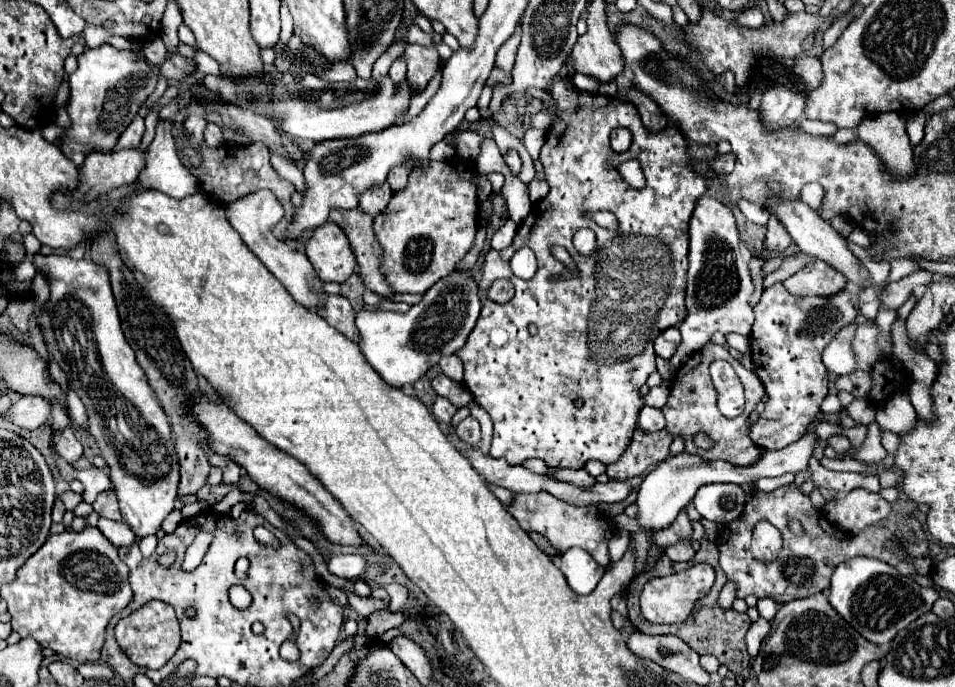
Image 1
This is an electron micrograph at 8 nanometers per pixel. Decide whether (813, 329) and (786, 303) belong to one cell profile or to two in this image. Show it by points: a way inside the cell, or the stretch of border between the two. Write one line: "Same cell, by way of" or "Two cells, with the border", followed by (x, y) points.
Same cell, by way of (797, 320)

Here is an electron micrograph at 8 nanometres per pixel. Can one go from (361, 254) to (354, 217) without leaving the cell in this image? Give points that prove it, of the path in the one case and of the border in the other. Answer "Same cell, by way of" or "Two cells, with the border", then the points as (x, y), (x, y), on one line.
Same cell, by way of (364, 246)

